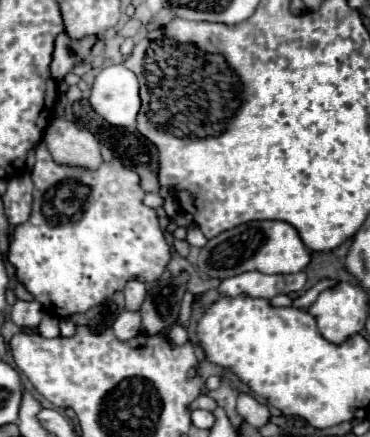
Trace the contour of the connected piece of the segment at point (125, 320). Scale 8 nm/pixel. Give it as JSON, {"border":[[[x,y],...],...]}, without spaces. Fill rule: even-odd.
{"border":[[[122,312],[122,316],[118,316],[118,320],[112,326],[114,336],[122,342],[134,338],[140,334],[140,312]]]}

